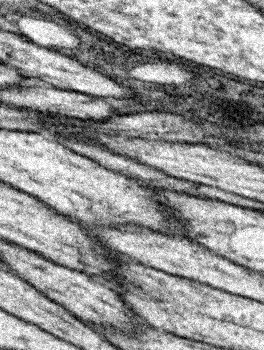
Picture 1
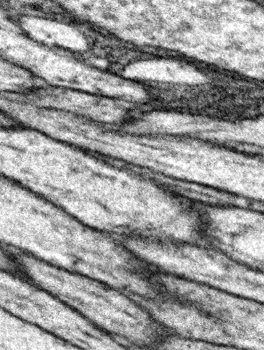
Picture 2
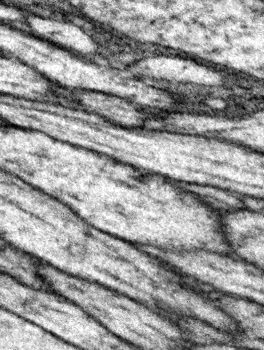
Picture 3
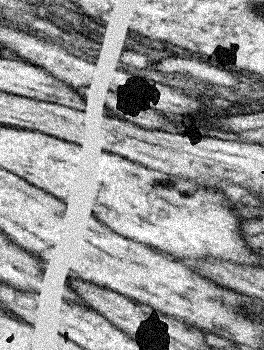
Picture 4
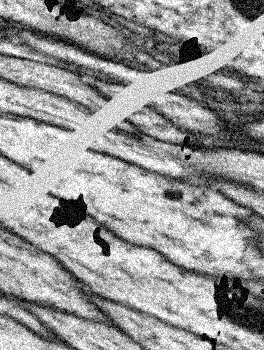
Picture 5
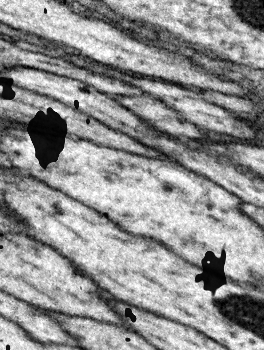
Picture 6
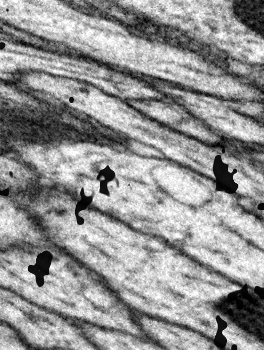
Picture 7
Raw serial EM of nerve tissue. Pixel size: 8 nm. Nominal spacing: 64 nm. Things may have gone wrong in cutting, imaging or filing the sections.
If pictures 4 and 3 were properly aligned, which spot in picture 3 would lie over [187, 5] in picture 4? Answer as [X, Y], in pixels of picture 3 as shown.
[179, 3]

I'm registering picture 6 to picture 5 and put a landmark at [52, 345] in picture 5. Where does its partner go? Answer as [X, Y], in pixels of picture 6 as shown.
[49, 341]

